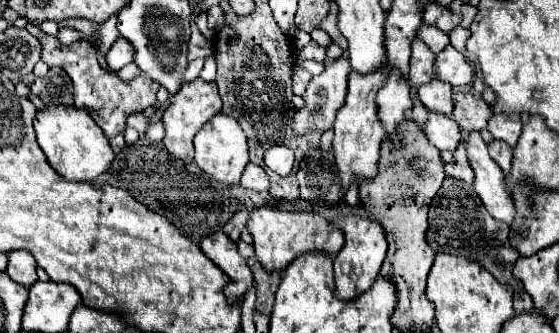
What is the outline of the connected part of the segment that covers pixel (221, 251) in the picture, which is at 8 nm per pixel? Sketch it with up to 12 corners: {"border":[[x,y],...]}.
{"border":[[224,232],[202,238],[200,248],[232,278],[228,302],[252,284],[246,260]]}

